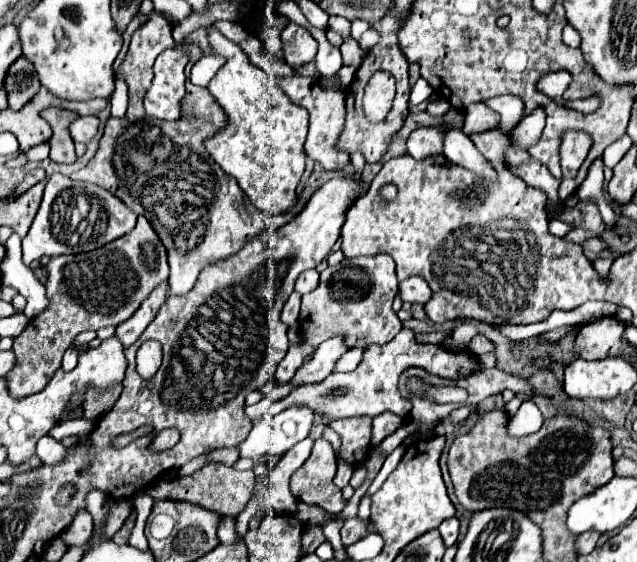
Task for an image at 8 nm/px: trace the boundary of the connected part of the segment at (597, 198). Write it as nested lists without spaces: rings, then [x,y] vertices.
[[[596,159],[592,169],[588,171],[588,177],[584,179],[584,183],[580,185],[580,189],[576,193],[578,193],[580,201],[590,201],[598,207],[604,223],[612,223],[614,221],[614,211],[612,211],[610,203],[604,197],[604,185],[602,185],[604,173],[602,173],[602,169],[604,169],[602,159]]]

